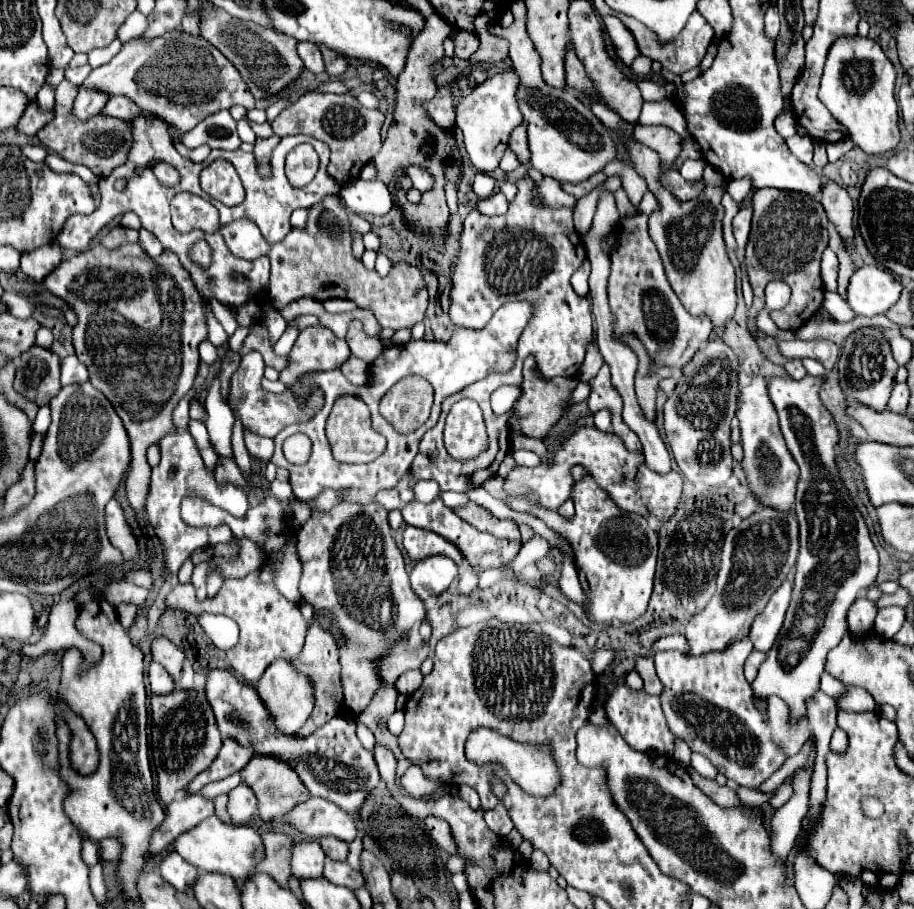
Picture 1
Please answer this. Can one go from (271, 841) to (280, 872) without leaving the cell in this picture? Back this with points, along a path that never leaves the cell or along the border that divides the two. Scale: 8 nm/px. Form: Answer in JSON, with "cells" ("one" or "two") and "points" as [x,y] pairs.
{"cells":"one","points":[[272,857]]}

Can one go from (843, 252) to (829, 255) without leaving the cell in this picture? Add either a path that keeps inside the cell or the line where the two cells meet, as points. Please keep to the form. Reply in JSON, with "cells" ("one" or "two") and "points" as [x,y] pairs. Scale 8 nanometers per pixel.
{"cells":"two","points":[[836,253],[839,262],[837,292]]}

